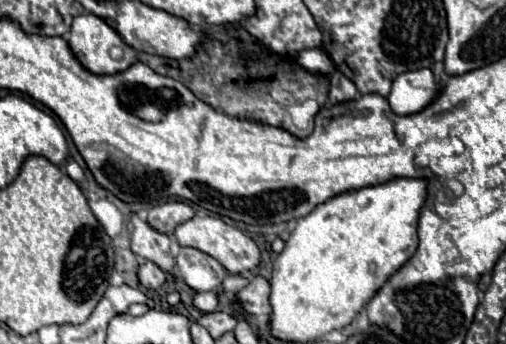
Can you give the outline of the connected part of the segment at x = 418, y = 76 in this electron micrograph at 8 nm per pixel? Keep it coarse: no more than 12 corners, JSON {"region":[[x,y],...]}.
{"region":[[432,70],[404,72],[388,94],[392,112],[422,112],[442,86]]}

